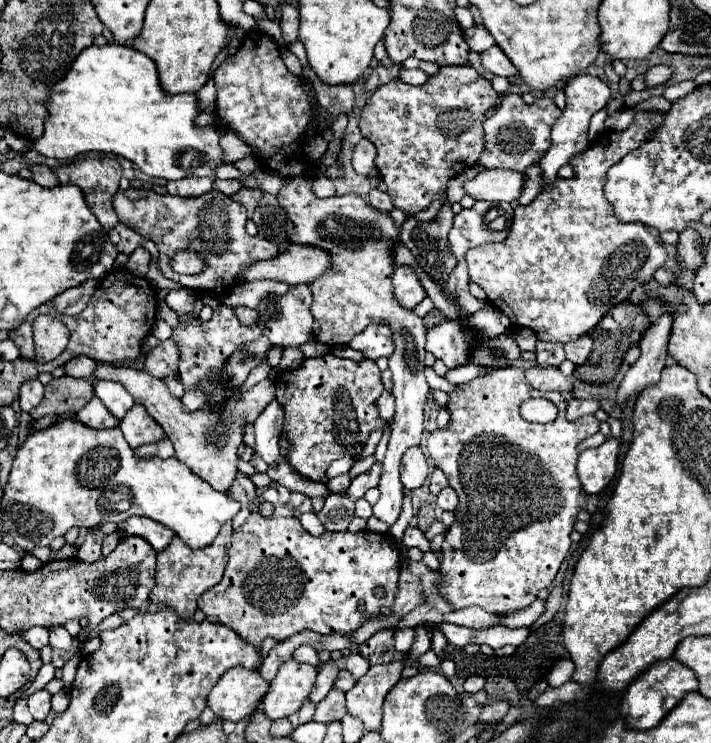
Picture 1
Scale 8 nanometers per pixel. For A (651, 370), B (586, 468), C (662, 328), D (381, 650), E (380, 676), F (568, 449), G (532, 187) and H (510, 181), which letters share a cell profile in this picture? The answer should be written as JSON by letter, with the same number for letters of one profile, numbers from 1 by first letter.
{"A":1,"B":2,"C":1,"D":3,"E":4,"F":5,"G":6,"H":7}

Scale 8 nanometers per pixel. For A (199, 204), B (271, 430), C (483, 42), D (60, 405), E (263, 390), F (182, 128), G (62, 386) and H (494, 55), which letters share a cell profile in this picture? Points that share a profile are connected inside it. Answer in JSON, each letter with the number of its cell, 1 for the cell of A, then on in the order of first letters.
{"A":1,"B":2,"C":3,"D":4,"E":5,"F":6,"G":4,"H":7}

